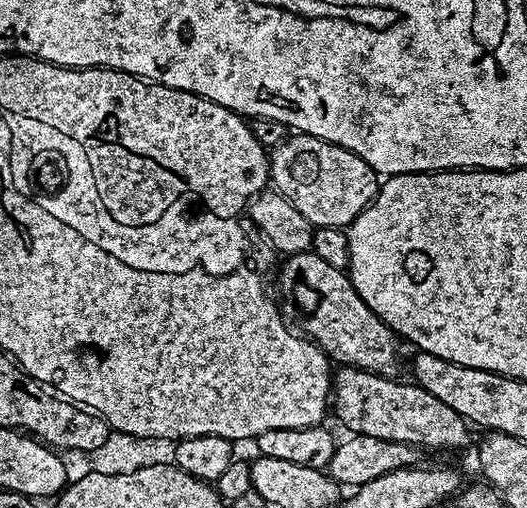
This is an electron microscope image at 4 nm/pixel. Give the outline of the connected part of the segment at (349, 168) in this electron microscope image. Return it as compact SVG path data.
M300 133L290 134L278 147L269 151L269 178L275 190L287 197L287 201L291 201L291 205L295 205L295 209L299 209L299 213L303 213L303 217L307 217L307 221L317 229L348 228L355 221L355 217L359 217L359 213L363 213L365 206L376 197L379 186L377 172L371 169L371 165L367 165L367 161L363 161L363 157L319 137Z

